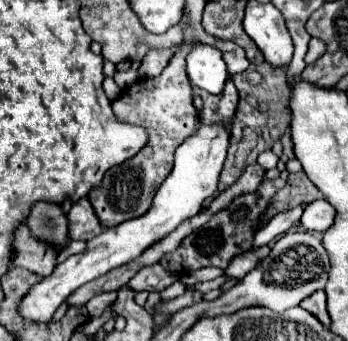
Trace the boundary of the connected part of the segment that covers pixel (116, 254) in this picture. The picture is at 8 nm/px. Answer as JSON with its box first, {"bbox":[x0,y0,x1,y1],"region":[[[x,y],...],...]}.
{"bbox":[20,123,230,323],"region":[[[200,123],[198,131],[176,149],[174,169],[158,189],[148,215],[142,215],[140,219],[132,219],[128,223],[120,223],[120,227],[112,227],[108,231],[102,231],[98,237],[90,239],[86,243],[84,253],[68,257],[64,263],[56,267],[56,271],[50,277],[42,279],[42,283],[32,287],[32,291],[20,303],[20,315],[30,321],[48,323],[52,319],[52,313],[60,307],[60,303],[80,285],[108,273],[114,267],[128,263],[130,259],[136,259],[146,247],[174,231],[180,225],[180,221],[196,215],[202,209],[202,201],[216,195],[218,191],[218,177],[226,159],[228,145],[230,131],[222,123]]]}

